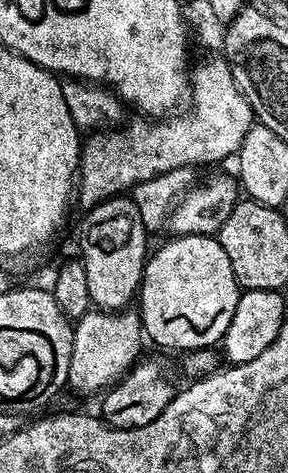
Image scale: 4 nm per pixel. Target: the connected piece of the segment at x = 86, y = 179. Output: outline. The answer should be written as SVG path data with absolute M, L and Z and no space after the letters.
M213 55L197 64L193 69L193 100L195 99L195 111L168 116L164 121L153 122L145 117L137 117L129 127L123 131L113 133L97 131L90 134L84 140L81 149L81 163L79 166L79 178L77 181L77 193L85 207L92 207L98 201L107 201L110 197L118 196L133 188L139 182L157 178L167 171L177 170L187 166L202 167L217 163L227 157L232 158L240 152L243 139L247 131L255 123L253 109L246 97L238 89L234 75L224 56Z

